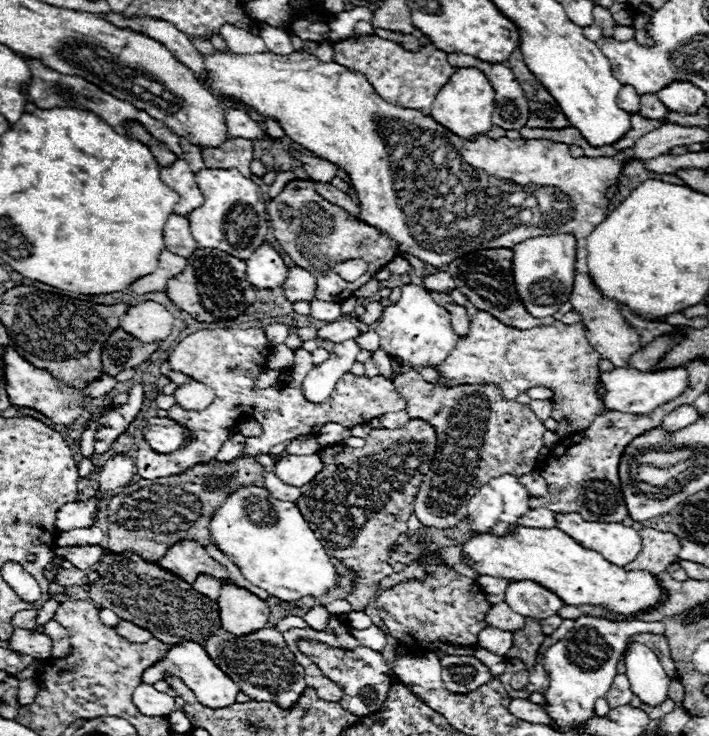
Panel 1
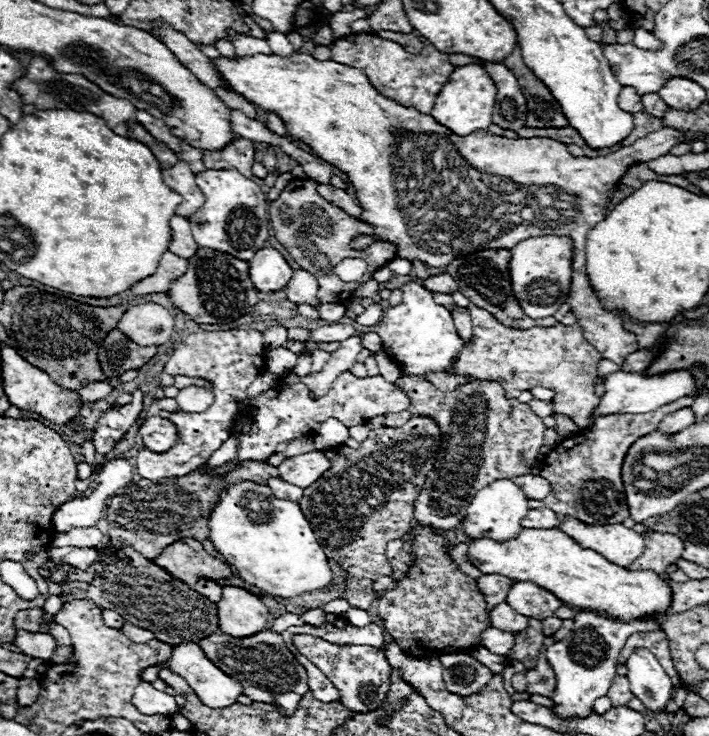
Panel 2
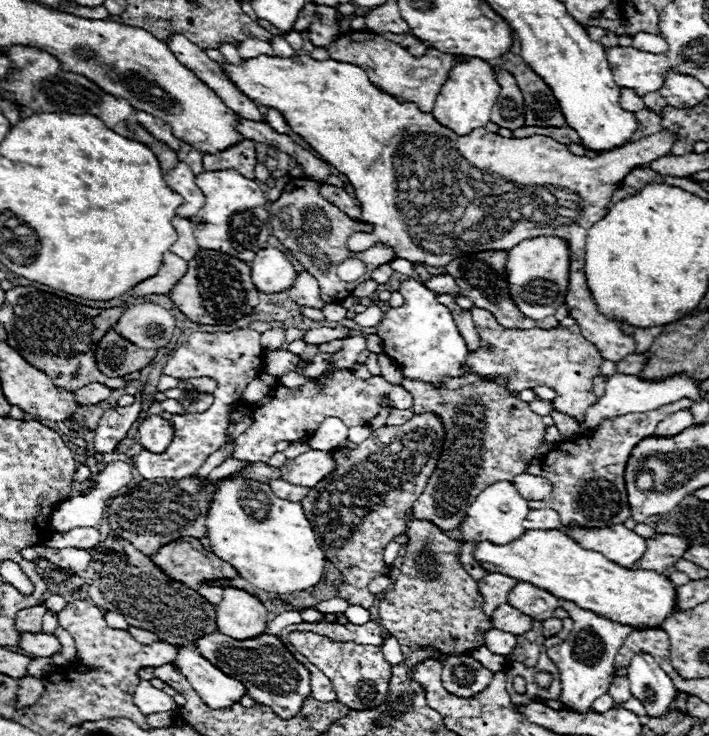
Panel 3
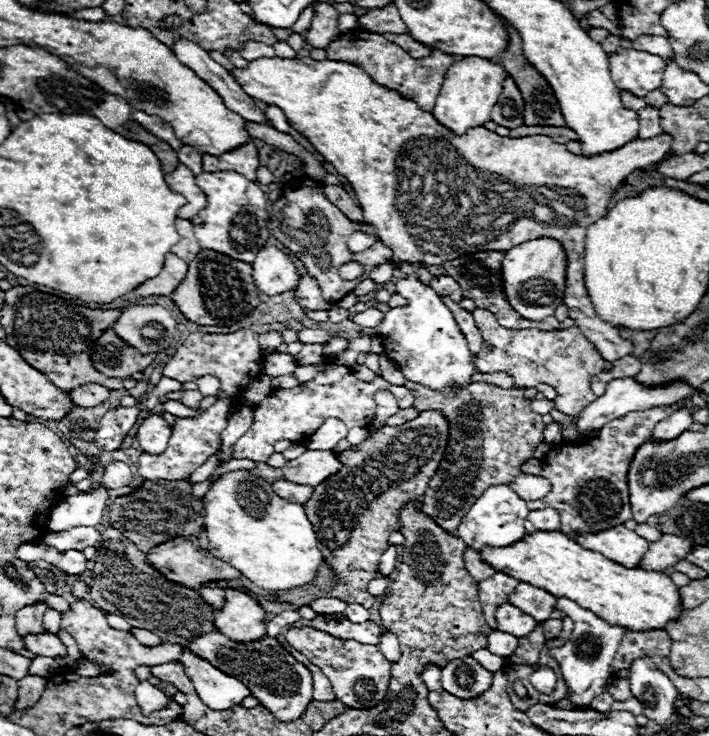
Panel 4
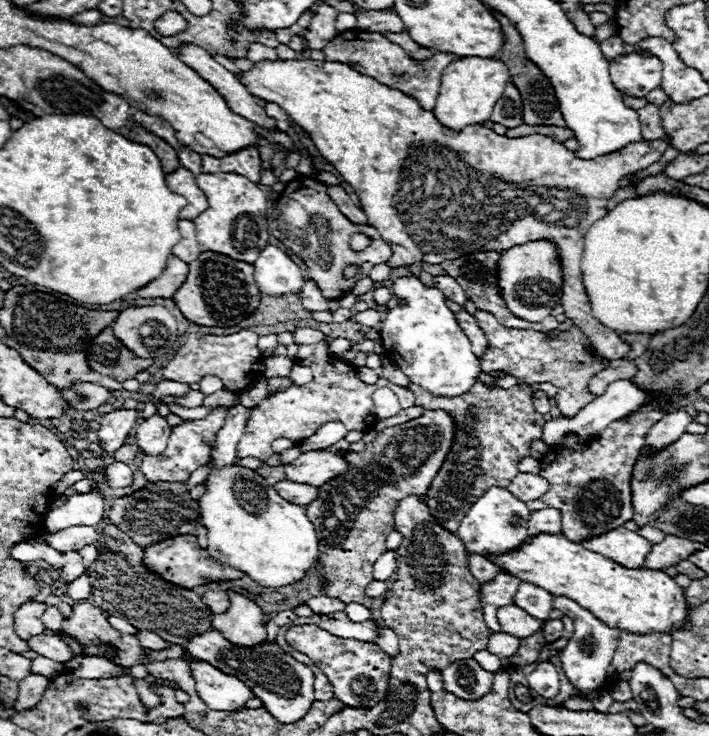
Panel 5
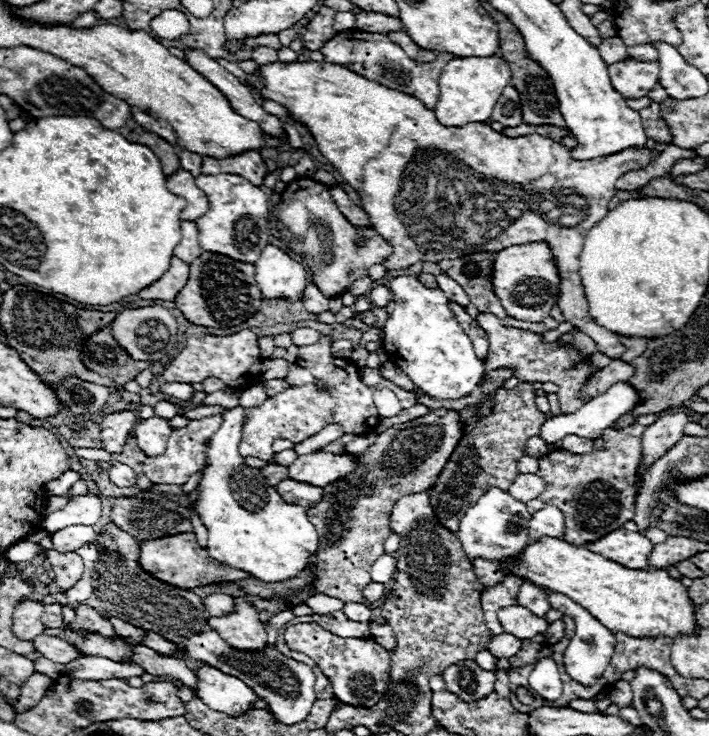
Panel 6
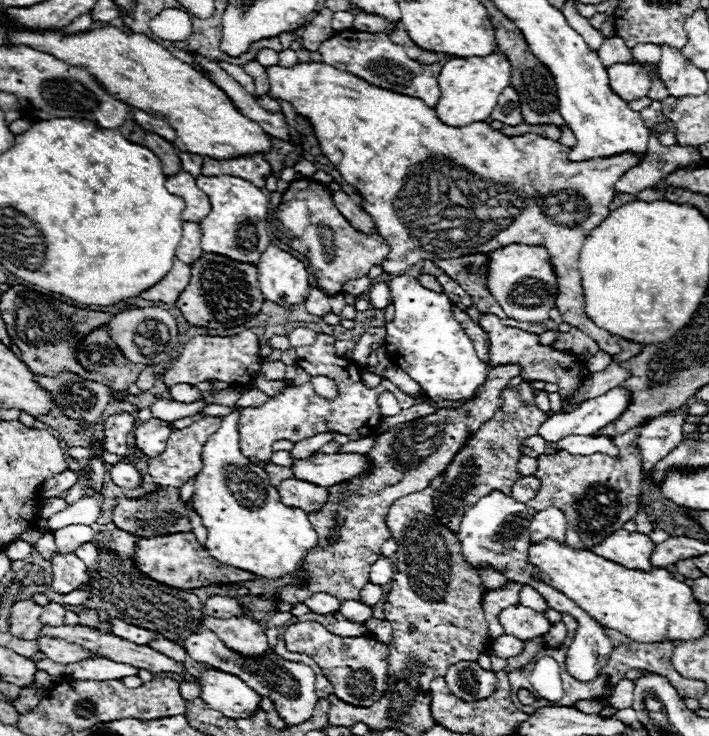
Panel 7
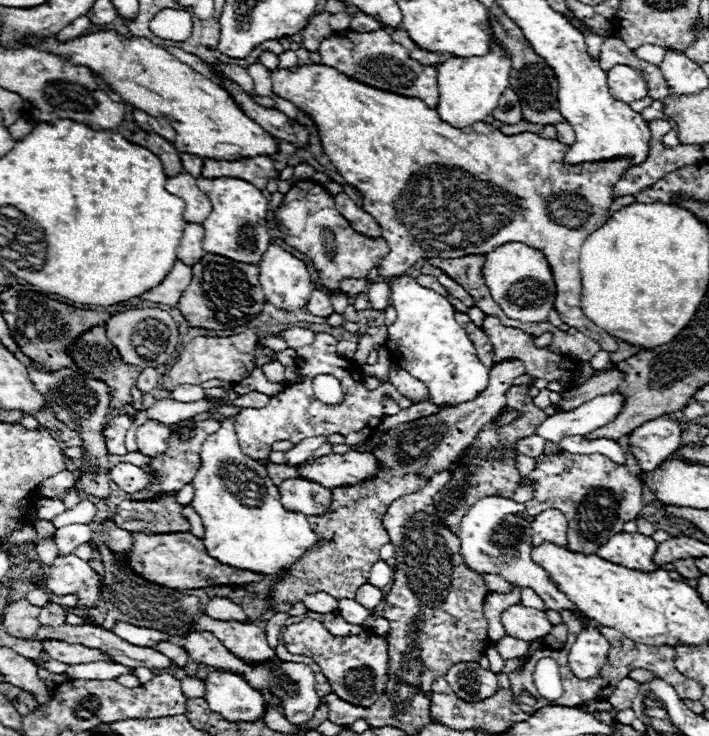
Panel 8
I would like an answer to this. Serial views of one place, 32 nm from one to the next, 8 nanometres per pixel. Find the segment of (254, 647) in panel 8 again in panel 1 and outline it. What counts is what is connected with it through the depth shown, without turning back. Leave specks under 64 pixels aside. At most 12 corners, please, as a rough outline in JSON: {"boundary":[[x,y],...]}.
{"boundary":[[222,586],[222,630],[234,636],[264,628],[270,608],[250,590]]}

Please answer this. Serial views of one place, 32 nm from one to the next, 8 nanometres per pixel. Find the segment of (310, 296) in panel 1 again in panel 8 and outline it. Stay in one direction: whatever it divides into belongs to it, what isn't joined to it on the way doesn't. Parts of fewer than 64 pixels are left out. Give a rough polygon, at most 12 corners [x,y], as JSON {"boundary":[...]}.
{"boundary":[[314,290],[306,310],[324,318],[334,314],[330,294]]}

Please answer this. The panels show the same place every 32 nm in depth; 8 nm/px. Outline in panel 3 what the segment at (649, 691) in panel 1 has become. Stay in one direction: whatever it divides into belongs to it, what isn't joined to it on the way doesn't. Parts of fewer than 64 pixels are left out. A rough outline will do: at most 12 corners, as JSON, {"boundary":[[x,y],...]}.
{"boundary":[[650,654],[628,666],[646,716],[670,714],[676,688]]}

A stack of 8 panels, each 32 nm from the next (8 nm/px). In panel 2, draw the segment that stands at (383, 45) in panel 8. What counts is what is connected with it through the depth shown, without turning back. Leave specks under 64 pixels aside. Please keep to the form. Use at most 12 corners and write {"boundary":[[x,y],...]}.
{"boundary":[[378,34],[330,44],[380,94],[430,114],[454,70],[426,44],[410,54]]}

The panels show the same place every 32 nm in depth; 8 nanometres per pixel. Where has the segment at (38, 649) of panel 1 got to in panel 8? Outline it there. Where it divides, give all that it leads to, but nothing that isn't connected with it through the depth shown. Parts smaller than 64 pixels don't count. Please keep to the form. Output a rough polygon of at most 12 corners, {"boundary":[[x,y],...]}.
{"boundary":[[42,642],[52,660],[66,664],[110,662],[114,658],[86,646]]}

